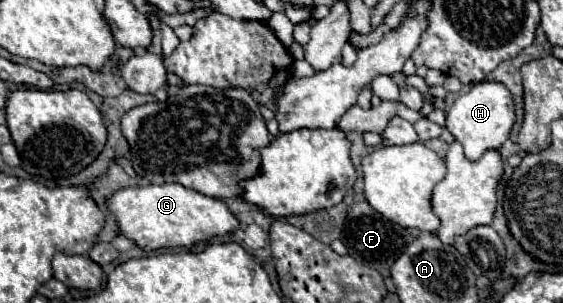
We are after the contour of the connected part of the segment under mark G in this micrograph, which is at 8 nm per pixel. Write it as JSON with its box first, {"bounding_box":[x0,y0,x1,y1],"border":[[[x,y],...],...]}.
{"bounding_box":[107,183,239,251],"border":[[[179,183],[123,187],[107,199],[107,209],[117,221],[119,233],[135,241],[143,251],[157,251],[163,247],[191,247],[193,243],[211,235],[225,235],[239,223],[227,209],[225,201],[199,195]]]}

